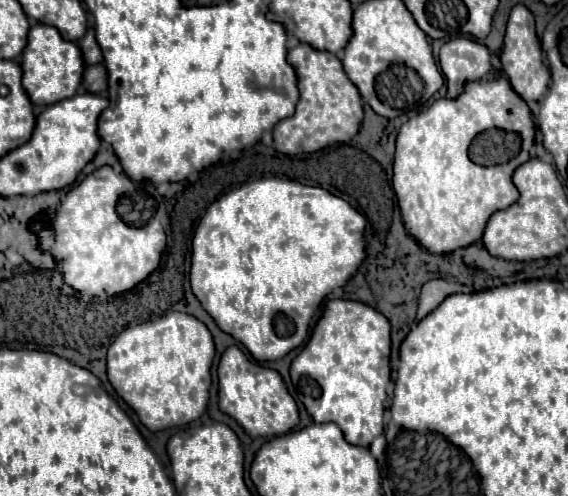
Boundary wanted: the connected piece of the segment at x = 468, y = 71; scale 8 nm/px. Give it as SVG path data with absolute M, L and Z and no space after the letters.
M461 36L455 40L449 40L441 48L441 70L447 78L447 96L455 98L461 92L463 82L481 80L491 70L491 52L485 44Z

